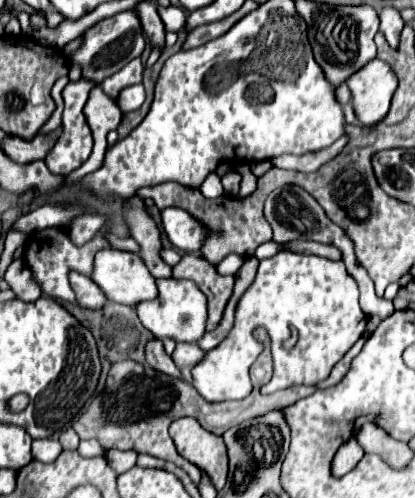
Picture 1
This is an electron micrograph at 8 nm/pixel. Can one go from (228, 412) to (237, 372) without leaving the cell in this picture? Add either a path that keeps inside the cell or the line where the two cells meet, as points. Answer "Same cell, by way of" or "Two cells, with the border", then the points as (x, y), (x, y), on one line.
Two cells, with the border (193, 385), (198, 394), (204, 400), (211, 403), (243, 400), (251, 395), (252, 392)

